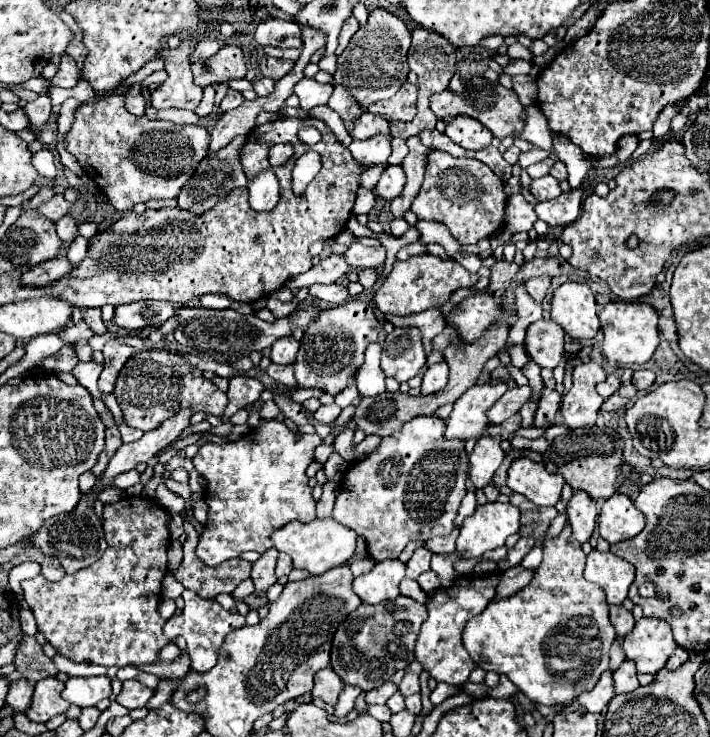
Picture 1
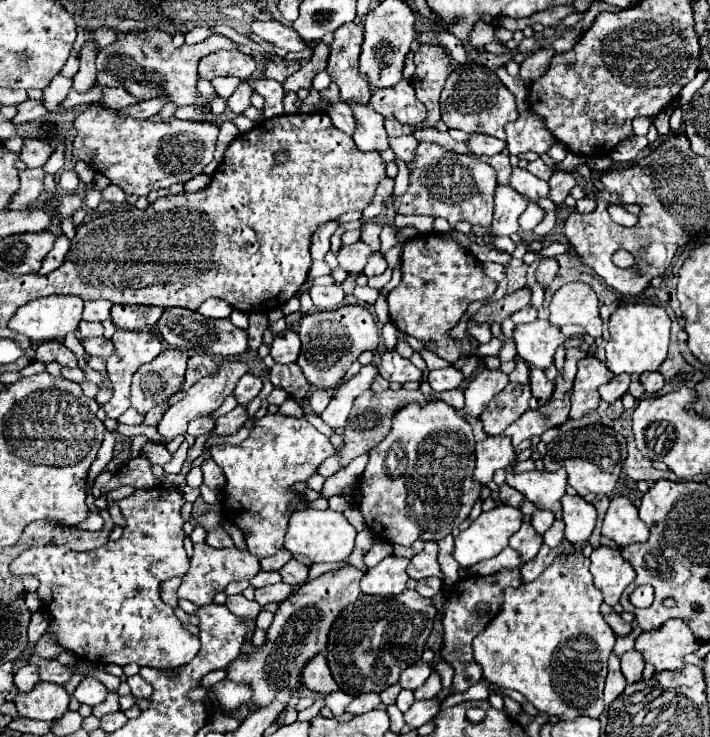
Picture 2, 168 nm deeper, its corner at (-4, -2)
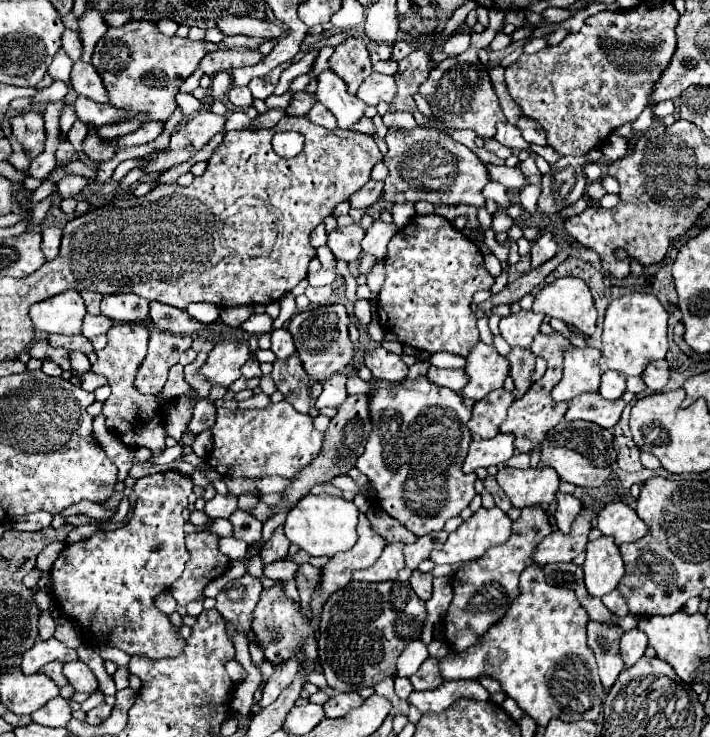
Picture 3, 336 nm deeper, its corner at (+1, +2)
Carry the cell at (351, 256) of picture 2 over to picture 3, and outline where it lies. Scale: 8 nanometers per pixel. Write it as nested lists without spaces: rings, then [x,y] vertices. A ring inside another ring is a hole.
[[[360,225],[338,227],[328,235],[328,247],[336,259],[354,261],[362,253],[362,247],[360,247],[362,239],[364,239],[364,229]]]

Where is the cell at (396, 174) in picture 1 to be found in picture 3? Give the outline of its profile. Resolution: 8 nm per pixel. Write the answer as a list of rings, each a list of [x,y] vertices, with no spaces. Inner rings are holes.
[[[368,181],[362,189],[356,191],[356,195],[350,197],[350,207],[368,209],[370,205],[374,205],[374,203],[380,199],[382,187],[384,187],[382,181]]]

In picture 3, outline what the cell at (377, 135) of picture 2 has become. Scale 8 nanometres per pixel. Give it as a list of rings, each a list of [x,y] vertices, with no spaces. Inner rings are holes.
[[[332,69],[322,71],[316,81],[318,85],[314,95],[318,103],[326,105],[326,109],[336,117],[338,127],[348,129],[352,123],[362,119],[366,105],[360,103],[360,99],[356,99],[354,95],[348,95],[346,83]]]

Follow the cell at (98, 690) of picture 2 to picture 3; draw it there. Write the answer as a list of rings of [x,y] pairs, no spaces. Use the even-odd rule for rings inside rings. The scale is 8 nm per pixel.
[[[70,661],[64,663],[64,675],[68,683],[78,691],[78,693],[94,693],[98,689],[98,681],[94,673],[88,669],[86,663],[82,661]]]

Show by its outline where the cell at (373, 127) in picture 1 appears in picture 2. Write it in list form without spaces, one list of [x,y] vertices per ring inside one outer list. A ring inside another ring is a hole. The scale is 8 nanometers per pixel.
[[[343,101],[335,103],[335,105],[327,111],[327,115],[331,117],[333,125],[337,125],[337,129],[341,129],[341,131],[347,133],[347,135],[353,135],[355,127],[357,127],[357,121],[355,121],[355,115],[353,115],[353,109],[351,109],[349,103],[343,103]]]

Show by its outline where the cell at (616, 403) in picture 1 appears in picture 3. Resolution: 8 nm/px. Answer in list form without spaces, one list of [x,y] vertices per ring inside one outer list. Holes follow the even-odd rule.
[[[582,393],[570,401],[570,407],[568,407],[564,419],[566,421],[582,419],[582,421],[596,423],[604,429],[612,429],[618,423],[624,405],[626,403],[622,399],[604,401],[600,393]]]

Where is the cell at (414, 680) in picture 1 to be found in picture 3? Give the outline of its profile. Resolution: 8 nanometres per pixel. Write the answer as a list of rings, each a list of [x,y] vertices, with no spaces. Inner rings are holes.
[[[414,639],[412,643],[408,643],[408,647],[404,647],[400,659],[398,659],[398,677],[410,677],[414,675],[414,671],[418,671],[418,667],[426,661],[428,657],[428,647],[426,643],[422,643],[420,639]]]

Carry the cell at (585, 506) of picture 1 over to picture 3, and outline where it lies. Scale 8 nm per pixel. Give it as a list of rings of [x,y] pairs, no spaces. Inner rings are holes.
[[[560,491],[556,493],[556,521],[562,533],[570,533],[570,525],[580,513],[580,509],[582,509],[580,499],[576,499],[574,495],[560,493]]]

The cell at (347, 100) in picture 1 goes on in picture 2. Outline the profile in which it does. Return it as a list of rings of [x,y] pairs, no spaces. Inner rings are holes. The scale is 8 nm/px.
[[[355,23],[341,25],[335,31],[335,39],[329,47],[331,55],[325,71],[339,85],[341,101],[367,105],[371,99],[371,89],[365,83],[365,77],[361,77],[357,71],[361,41],[363,41],[363,31]]]

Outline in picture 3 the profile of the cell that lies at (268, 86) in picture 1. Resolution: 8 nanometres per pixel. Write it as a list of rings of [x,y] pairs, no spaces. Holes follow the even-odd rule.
[[[252,79],[248,83],[248,87],[250,87],[254,99],[266,99],[266,97],[270,97],[274,93],[274,85],[264,81],[264,79]]]

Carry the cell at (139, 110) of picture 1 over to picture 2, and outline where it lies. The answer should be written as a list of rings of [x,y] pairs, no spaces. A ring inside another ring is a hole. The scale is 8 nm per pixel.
[[[107,87],[103,91],[105,91],[105,97],[101,99],[101,105],[103,107],[109,107],[109,109],[115,109],[115,111],[121,111],[121,109],[131,107],[131,105],[135,105],[135,103],[141,101],[139,97],[127,93],[125,89],[109,89]]]

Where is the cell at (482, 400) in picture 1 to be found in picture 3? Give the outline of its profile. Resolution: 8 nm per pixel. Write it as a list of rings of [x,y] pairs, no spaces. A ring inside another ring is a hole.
[[[478,341],[466,357],[466,371],[470,381],[462,395],[472,401],[480,401],[490,391],[502,387],[508,377],[508,359],[502,357],[494,345]]]

